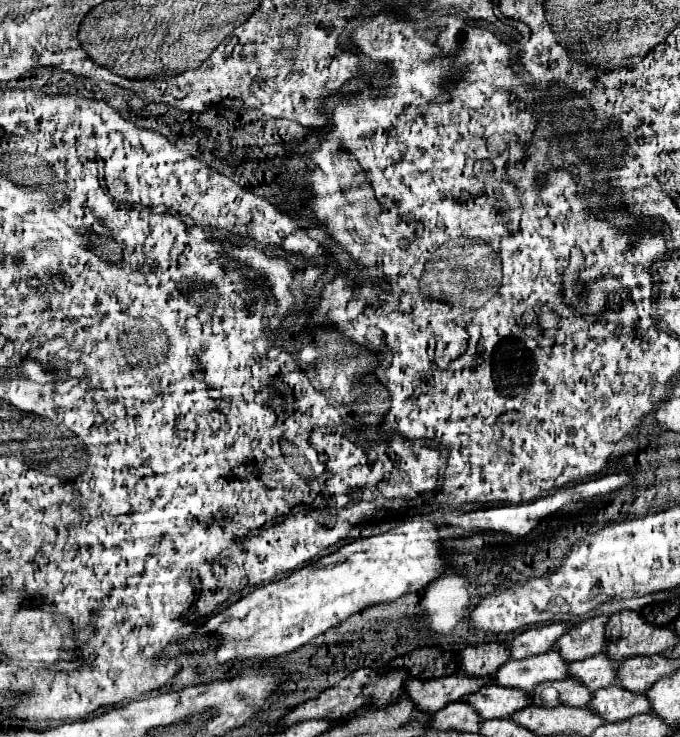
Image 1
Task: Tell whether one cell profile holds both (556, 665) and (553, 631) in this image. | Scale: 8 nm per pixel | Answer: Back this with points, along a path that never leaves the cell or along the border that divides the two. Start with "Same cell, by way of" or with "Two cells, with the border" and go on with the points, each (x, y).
Two cells, with the border (512, 658), (526, 659), (527, 657), (534, 657), (535, 655), (542, 655), (543, 653), (547, 653), (547, 651), (550, 651), (554, 648)

